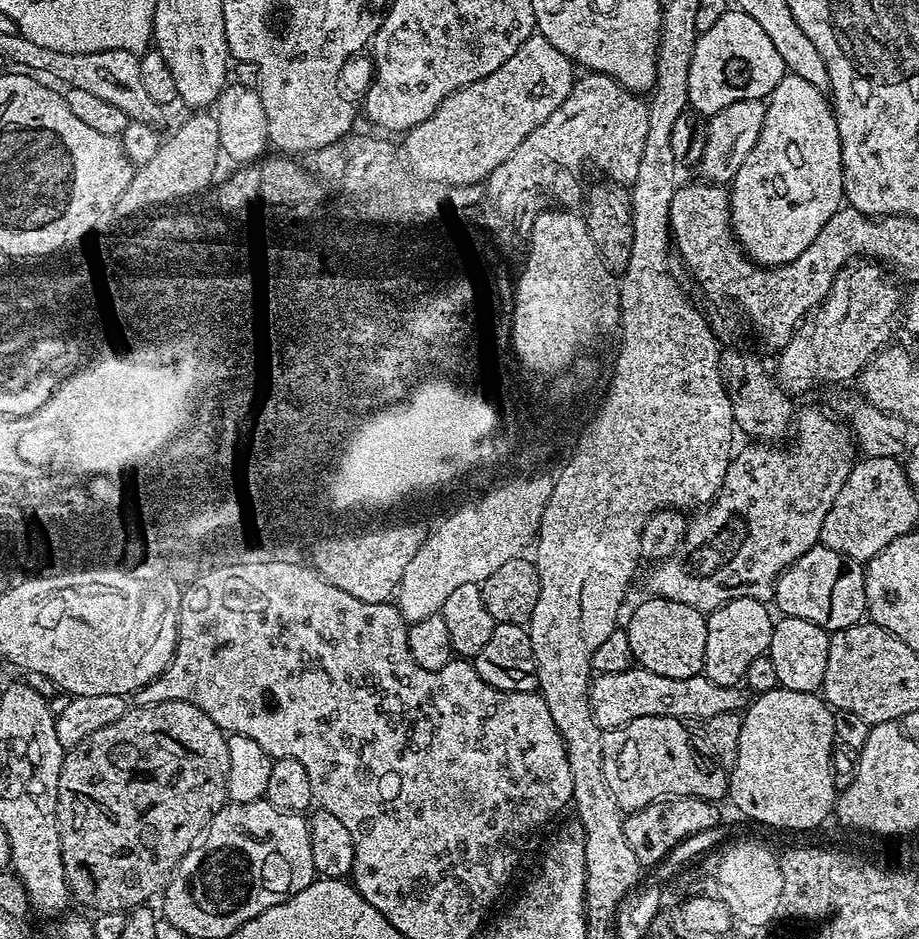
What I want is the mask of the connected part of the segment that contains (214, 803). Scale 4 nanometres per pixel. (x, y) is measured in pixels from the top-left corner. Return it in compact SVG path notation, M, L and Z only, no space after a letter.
M162 702L161 704L146 704L132 706L118 722L110 722L102 730L94 730L90 738L86 738L78 746L67 749L64 765L58 778L58 802L56 803L56 821L60 823L60 845L64 873L68 878L68 888L71 895L80 904L93 908L93 913L122 912L127 913L133 908L141 907L152 895L163 893L168 887L172 873L180 865L180 859L187 852L195 848L198 841L207 833L214 814L222 810L228 800L228 775L230 774L230 750L228 749L228 736L198 706L190 702Z

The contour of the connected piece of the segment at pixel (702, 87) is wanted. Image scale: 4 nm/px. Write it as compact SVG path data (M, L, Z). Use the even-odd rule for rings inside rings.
M729 10L710 30L697 35L694 58L690 58L688 103L693 113L711 118L714 113L726 110L726 106L734 106L734 102L746 98L764 100L771 96L774 86L778 86L785 74L782 54L778 54L766 30L762 30L750 14Z

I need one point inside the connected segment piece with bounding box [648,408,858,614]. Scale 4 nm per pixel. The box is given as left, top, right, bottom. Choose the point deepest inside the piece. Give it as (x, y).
(769, 511)

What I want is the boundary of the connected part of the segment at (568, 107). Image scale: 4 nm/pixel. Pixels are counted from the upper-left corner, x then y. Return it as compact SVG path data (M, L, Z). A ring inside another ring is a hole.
M593 72L584 74L581 80L579 77L566 102L562 102L562 106L558 106L558 110L532 133L542 148L572 148L574 162L578 160L585 169L593 164L610 179L630 186L634 178L638 178L638 162L642 158L642 142L646 142L647 125L648 106L639 95L621 86L614 78Z

